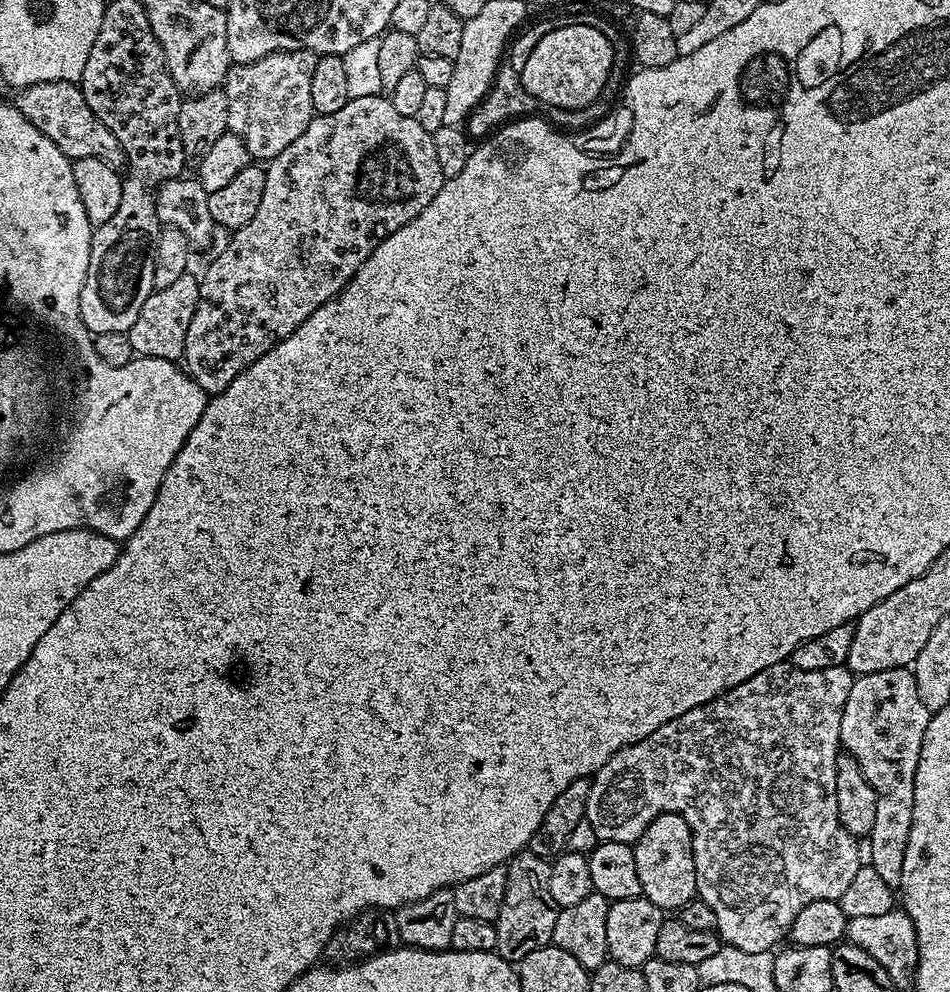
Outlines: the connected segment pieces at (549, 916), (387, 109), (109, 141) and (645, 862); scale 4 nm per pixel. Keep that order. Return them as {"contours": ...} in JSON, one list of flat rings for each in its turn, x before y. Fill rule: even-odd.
{"contours":[[[530,850,516,853,507,865,506,894,502,898,502,908,496,925,496,955,509,962,518,962,530,954,530,950,547,948,552,944,554,922,558,911,554,898,550,898,550,864,543,856,535,856]],[[383,95,351,98,342,106,342,110,337,110,334,114,313,115,306,130,302,130,302,134,298,134,298,138,294,138,294,142,290,142,290,146,286,146,282,154,267,161,264,173,266,190,262,194,262,203,258,205,254,218,250,218,246,226,228,236,228,245,215,253,216,257,209,262,204,276,199,277,200,297,194,310,194,318,190,318,190,330,186,330,186,350,182,364,192,380,198,382,198,386,202,386,202,390,209,394,224,392,226,386,230,386,230,382,234,382,234,378,242,374,242,370,246,370,258,358,262,358,262,354,269,352,279,340,285,340,290,334,294,334,294,330,298,330,298,326,302,326,302,322,306,322,306,318,310,318,310,314,314,314,318,306,334,299,347,286,350,278,354,278,362,262,370,258,370,254,380,245,381,240,394,234,394,230,406,226,406,222,418,218,418,214,422,214,422,210,426,210,426,206,434,202,434,194,442,190,446,179,442,174,442,166,438,166,438,153,434,151,432,133,422,130,415,116,398,114,391,99]],[[70,80,38,82,19,89,15,94,16,109,27,120,34,122,34,126,38,126,38,130,42,130,42,134,46,134,46,138,50,138,50,142,54,142,54,146,58,146,58,150,62,150,69,160,75,162,82,158,98,158,111,168,120,170,125,167,124,151,118,138,114,138,94,110,86,106,84,91,79,83]],[[676,812,658,814,636,839,632,848,634,866,638,866,638,882,645,900,665,910,679,910,697,899,696,867,692,849,692,831,684,816]]]}

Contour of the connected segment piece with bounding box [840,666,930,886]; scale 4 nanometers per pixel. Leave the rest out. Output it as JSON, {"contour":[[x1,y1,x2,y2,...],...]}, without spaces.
{"contour":[[908,666,856,676,842,710,840,742,843,751,855,758,862,774,866,774,866,782,870,782,876,791,876,813,870,833,870,867,878,870,882,882,893,886,899,885,902,878,906,842,910,842,914,818,914,774,929,715,928,707,918,694,916,673]]}

